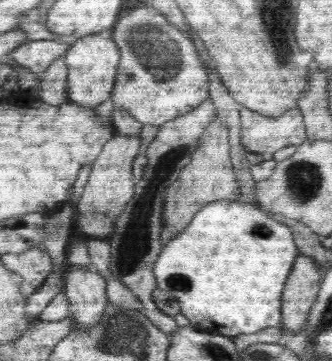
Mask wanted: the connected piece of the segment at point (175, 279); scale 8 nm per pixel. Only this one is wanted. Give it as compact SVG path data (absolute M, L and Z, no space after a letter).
M244 199L217 200L196 212L183 232L166 237L161 254L153 264L153 273L158 288L175 295L180 312L194 328L212 333L251 334L279 327L283 288L298 254L291 229L269 212Z

